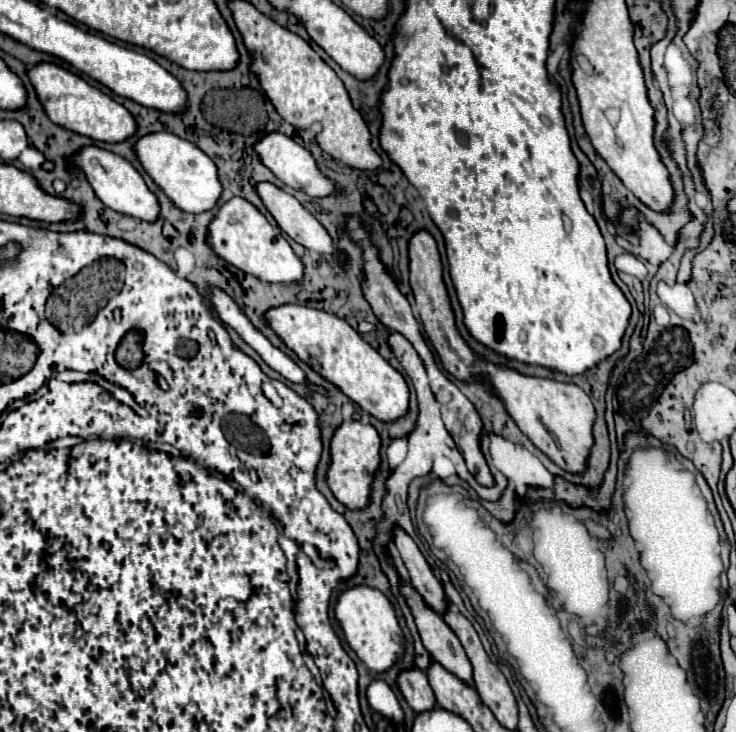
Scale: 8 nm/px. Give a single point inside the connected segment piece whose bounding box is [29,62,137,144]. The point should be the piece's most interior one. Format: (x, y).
(69, 101)

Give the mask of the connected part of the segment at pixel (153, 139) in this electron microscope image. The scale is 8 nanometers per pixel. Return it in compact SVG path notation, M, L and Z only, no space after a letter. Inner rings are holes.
M155 132L155 134L147 134L147 136L139 138L135 144L135 152L137 152L143 168L151 174L151 178L163 188L163 192L183 212L199 214L199 212L211 210L217 204L217 200L223 192L223 186L221 186L221 180L217 174L217 166L193 142L183 140L171 132Z

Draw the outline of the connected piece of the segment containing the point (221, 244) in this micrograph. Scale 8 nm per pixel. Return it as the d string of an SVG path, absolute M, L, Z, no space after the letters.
M231 198L225 206L221 206L219 214L209 226L209 242L223 260L247 274L257 276L259 280L283 284L303 280L303 260L293 252L291 244L283 238L283 234L277 234L275 228L267 222L267 218L245 198Z

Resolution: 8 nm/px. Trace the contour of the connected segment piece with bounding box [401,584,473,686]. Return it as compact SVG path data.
M401 584L401 592L411 604L423 646L429 650L431 658L465 684L473 686L473 668L463 646L459 644L459 638L451 632L451 628L447 628L441 616L435 616L435 612L431 612L431 608L419 600L419 594L409 584Z

